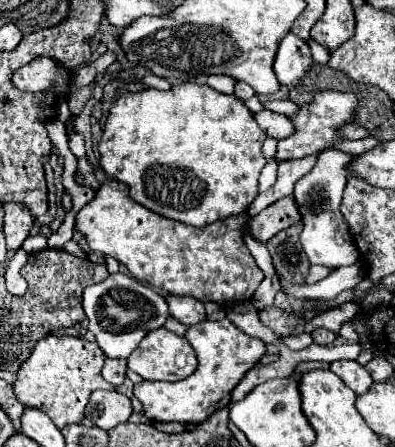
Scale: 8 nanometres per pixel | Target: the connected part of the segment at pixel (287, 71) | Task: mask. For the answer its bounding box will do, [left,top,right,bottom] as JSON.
[275,33,311,89]

